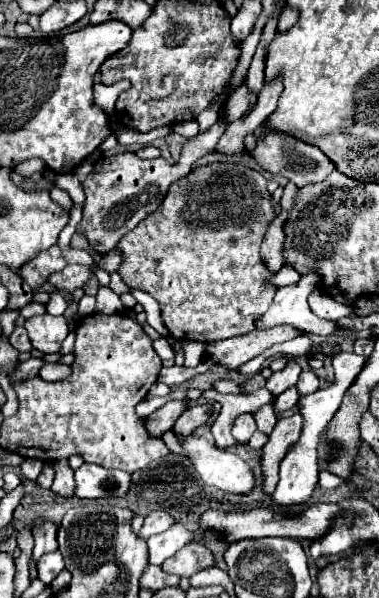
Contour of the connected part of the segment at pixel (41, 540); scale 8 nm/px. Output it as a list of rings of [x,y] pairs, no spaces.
[[[39,521],[37,527],[33,529],[35,537],[35,547],[33,547],[33,561],[39,563],[41,555],[57,551],[57,525],[49,521]]]

